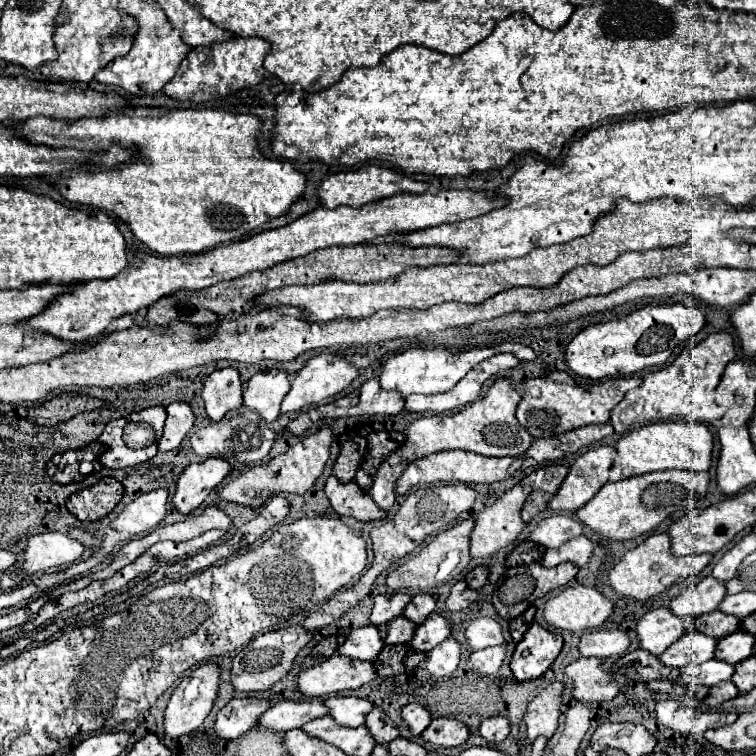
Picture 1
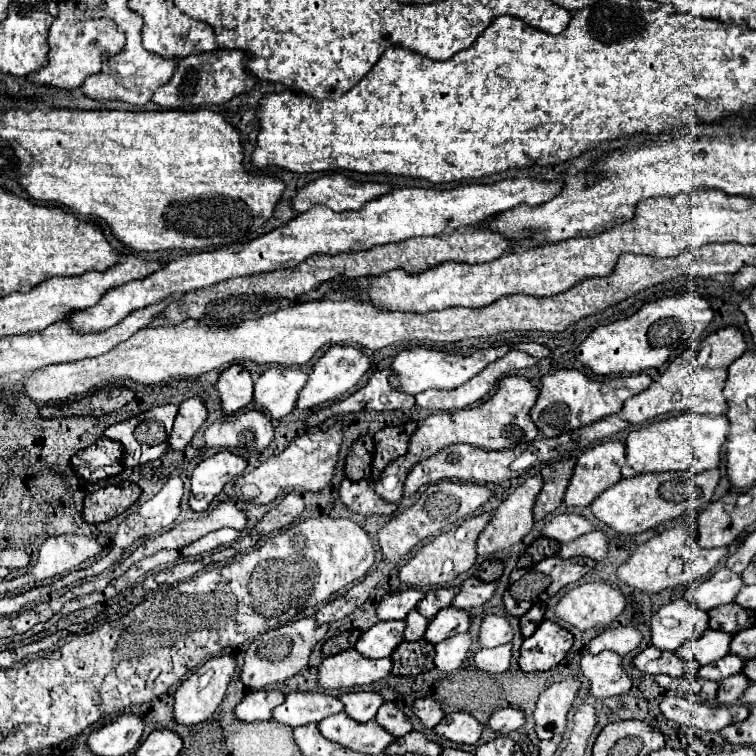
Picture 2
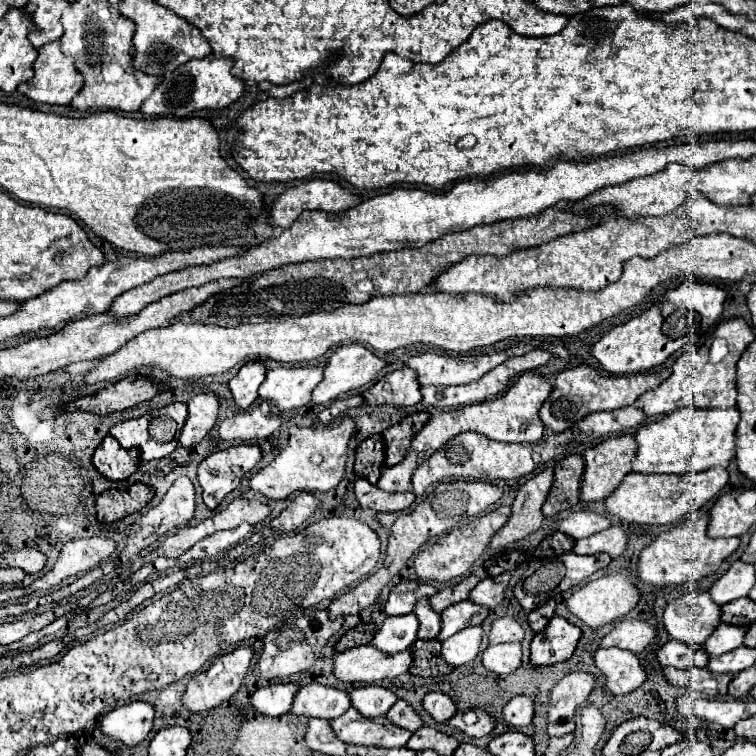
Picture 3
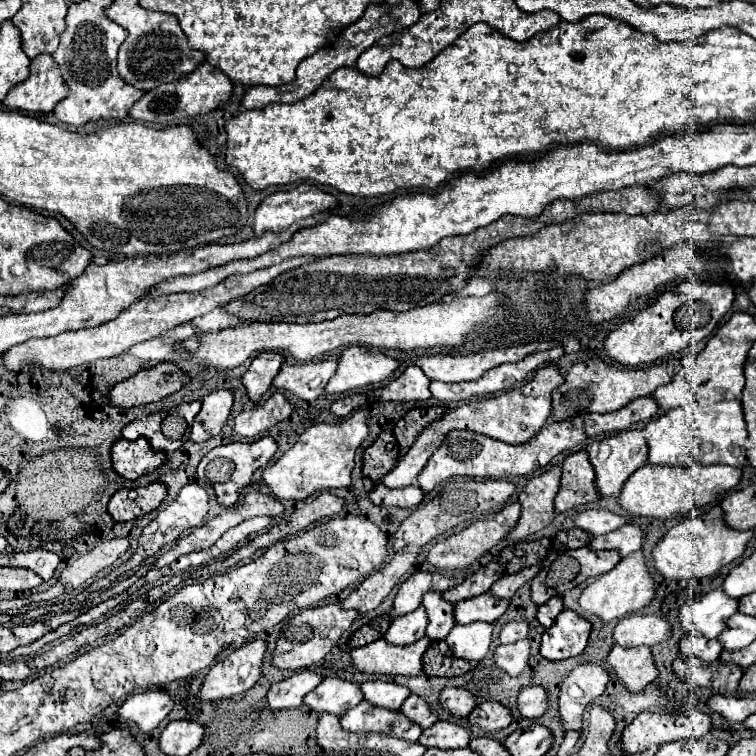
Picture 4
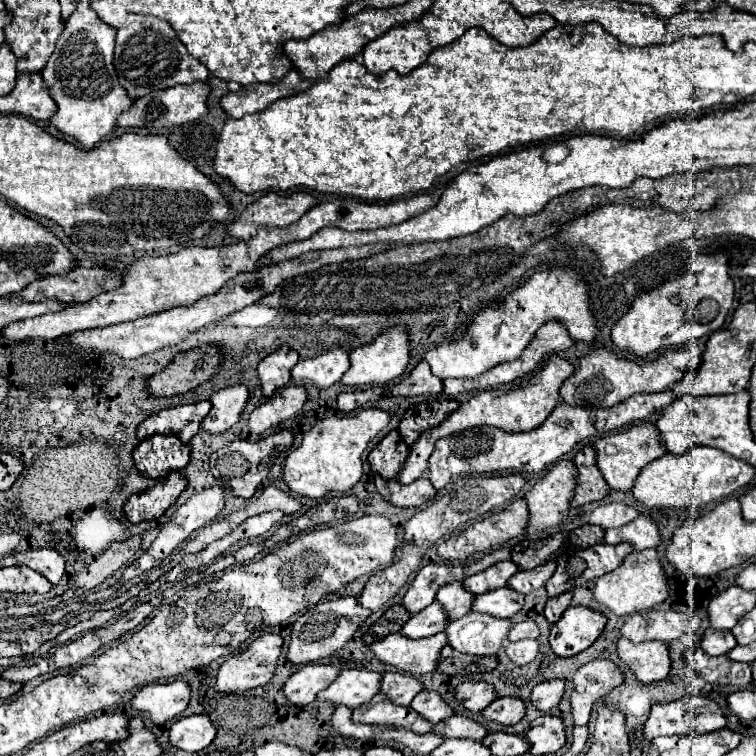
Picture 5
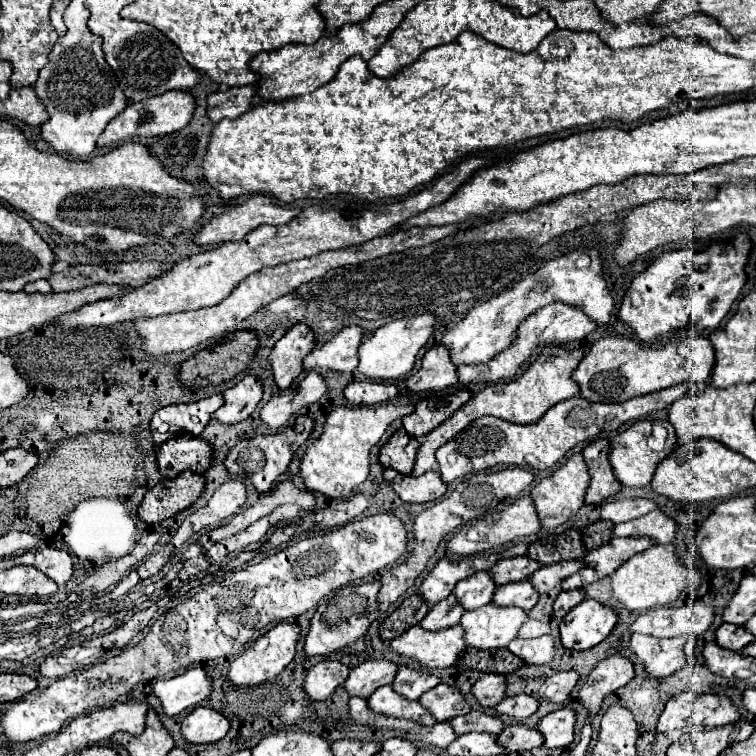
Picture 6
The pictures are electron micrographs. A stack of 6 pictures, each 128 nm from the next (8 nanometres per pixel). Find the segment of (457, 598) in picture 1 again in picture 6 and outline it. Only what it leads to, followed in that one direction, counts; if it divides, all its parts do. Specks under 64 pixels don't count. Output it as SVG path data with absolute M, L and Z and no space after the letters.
M566 560L566 562L556 562L550 566L542 566L540 570L536 570L530 578L530 582L534 584L534 588L542 594L542 592L550 592L554 586L558 586L562 580L566 580L568 576L576 574L580 568L584 566L584 560Z

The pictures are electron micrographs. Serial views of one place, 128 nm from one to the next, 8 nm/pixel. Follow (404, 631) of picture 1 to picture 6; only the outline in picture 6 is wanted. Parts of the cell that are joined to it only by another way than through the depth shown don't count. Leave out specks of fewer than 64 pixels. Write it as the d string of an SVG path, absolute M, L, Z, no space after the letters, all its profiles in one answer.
M486 570L486 572L476 572L474 576L460 580L452 594L460 600L464 610L474 610L484 604L490 604L496 588L498 584L492 580L490 572Z

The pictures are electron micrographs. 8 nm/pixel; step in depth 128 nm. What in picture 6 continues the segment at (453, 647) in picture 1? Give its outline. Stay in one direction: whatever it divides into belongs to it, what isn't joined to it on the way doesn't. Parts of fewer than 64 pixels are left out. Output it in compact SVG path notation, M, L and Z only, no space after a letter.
M480 606L464 612L460 624L464 628L466 644L480 650L504 648L518 636L520 626L528 620L528 612L516 606Z

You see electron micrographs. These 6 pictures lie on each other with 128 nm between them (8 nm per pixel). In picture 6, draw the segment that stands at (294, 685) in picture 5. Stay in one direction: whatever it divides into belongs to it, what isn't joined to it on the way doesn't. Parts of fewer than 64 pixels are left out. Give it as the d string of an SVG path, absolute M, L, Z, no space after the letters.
M322 660L308 670L304 690L310 700L326 700L346 678L350 668L338 660Z

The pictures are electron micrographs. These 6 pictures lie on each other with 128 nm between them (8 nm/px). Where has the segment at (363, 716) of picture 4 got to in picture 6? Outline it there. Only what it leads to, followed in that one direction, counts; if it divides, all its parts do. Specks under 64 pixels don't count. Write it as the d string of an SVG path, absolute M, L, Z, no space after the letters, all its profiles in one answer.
M382 686L378 688L370 698L368 698L368 706L374 712L386 714L386 716L396 716L396 718L408 718L414 720L422 726L432 726L436 724L436 720L432 718L432 714L418 702L418 700L406 700L404 696L400 696L398 692L394 692L394 688Z

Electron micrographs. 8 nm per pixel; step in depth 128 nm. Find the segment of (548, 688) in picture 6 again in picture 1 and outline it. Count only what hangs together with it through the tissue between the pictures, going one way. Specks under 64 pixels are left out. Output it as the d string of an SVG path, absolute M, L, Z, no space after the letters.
M504 716L486 718L486 720L480 724L480 734L482 734L490 744L496 744L496 742L504 740L504 738L510 734L510 720L504 718Z

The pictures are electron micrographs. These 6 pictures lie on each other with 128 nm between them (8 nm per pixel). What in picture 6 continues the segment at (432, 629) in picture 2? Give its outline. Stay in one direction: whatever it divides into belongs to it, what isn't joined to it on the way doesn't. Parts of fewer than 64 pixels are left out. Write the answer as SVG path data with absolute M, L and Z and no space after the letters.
M520 580L512 584L504 584L496 590L492 604L496 606L520 606L524 610L530 610L536 606L540 594L532 586L530 580Z

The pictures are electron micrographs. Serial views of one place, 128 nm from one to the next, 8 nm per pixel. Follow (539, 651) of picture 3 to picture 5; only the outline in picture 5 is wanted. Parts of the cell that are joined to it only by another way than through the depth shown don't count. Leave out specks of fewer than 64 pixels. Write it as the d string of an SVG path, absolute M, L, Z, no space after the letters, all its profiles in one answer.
M572 606L552 626L550 644L558 656L574 656L590 648L602 634L606 616L588 606Z

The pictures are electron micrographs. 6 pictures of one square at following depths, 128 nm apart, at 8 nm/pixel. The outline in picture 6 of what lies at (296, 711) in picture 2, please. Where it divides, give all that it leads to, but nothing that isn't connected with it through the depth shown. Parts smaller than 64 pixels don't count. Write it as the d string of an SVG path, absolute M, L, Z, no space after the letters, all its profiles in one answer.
M366 660L350 670L350 676L342 686L348 690L350 696L370 698L376 688L390 684L394 680L396 668L398 664L388 660Z

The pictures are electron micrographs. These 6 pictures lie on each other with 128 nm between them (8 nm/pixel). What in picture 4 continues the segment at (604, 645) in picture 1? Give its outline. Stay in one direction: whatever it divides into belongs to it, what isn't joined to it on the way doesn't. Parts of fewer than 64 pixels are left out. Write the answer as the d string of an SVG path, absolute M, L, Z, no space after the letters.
M630 614L618 620L614 640L620 646L654 646L668 640L672 626L656 614Z

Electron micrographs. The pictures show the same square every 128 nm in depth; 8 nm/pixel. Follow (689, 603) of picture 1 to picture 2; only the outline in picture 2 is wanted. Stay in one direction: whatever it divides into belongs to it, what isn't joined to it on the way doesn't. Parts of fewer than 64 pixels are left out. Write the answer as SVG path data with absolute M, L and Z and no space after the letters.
M720 568L712 578L704 580L700 586L690 590L688 598L696 602L702 610L712 610L722 604L734 602L742 586L744 582L740 574L732 572L730 568Z

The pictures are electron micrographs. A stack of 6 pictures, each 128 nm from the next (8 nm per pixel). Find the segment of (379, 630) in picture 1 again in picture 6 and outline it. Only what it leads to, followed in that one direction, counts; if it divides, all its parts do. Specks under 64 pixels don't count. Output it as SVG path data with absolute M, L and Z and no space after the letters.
M448 596L446 600L434 604L428 612L428 616L420 622L420 626L424 630L442 630L442 628L450 628L456 626L460 622L460 616L464 614L464 608L460 608L456 596Z

